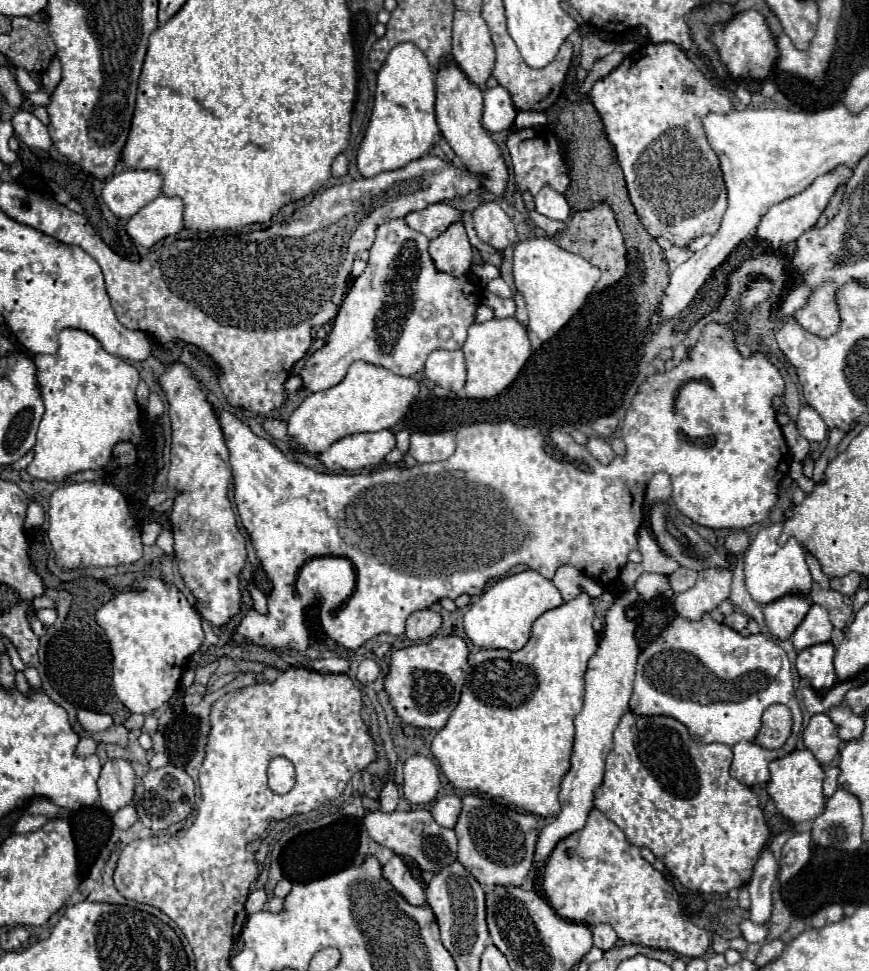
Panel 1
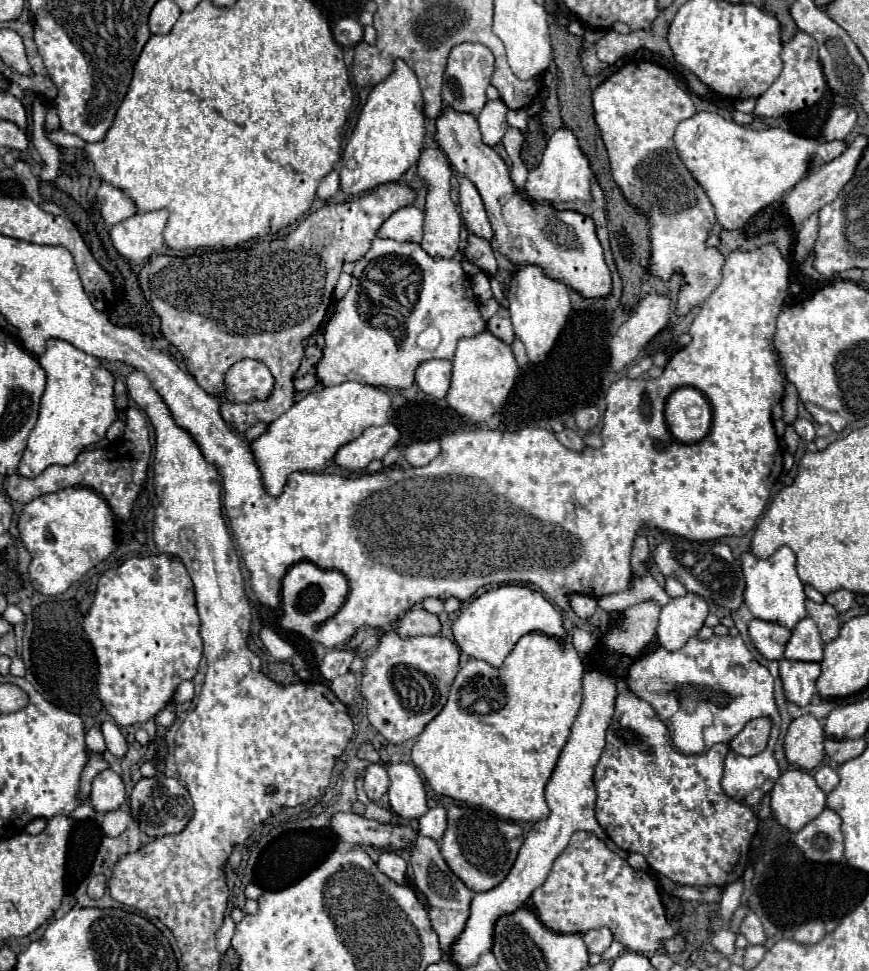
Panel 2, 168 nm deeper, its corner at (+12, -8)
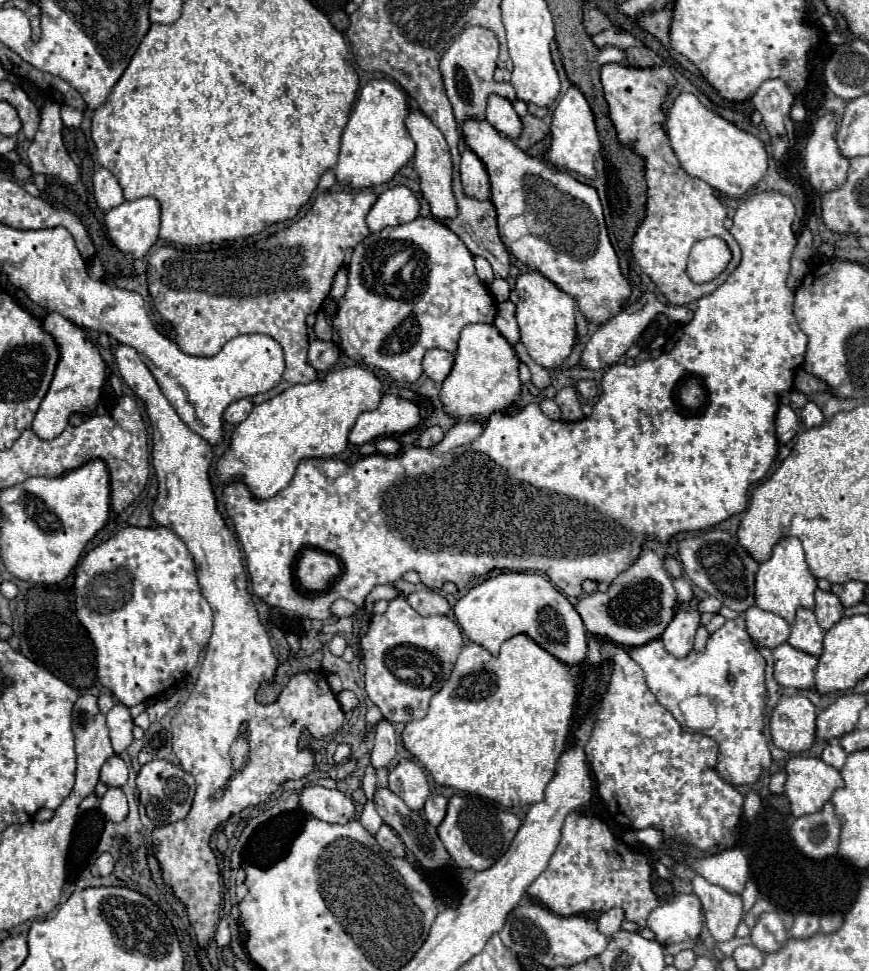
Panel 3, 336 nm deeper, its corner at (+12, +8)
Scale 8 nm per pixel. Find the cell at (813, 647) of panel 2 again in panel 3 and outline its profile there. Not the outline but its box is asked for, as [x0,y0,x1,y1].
[788,608,824,656]

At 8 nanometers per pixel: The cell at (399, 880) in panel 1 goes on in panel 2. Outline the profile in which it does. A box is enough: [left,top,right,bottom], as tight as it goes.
[378,852,406,884]

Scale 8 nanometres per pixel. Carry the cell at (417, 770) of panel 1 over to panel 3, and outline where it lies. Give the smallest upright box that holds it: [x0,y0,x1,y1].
[388,760,430,812]

